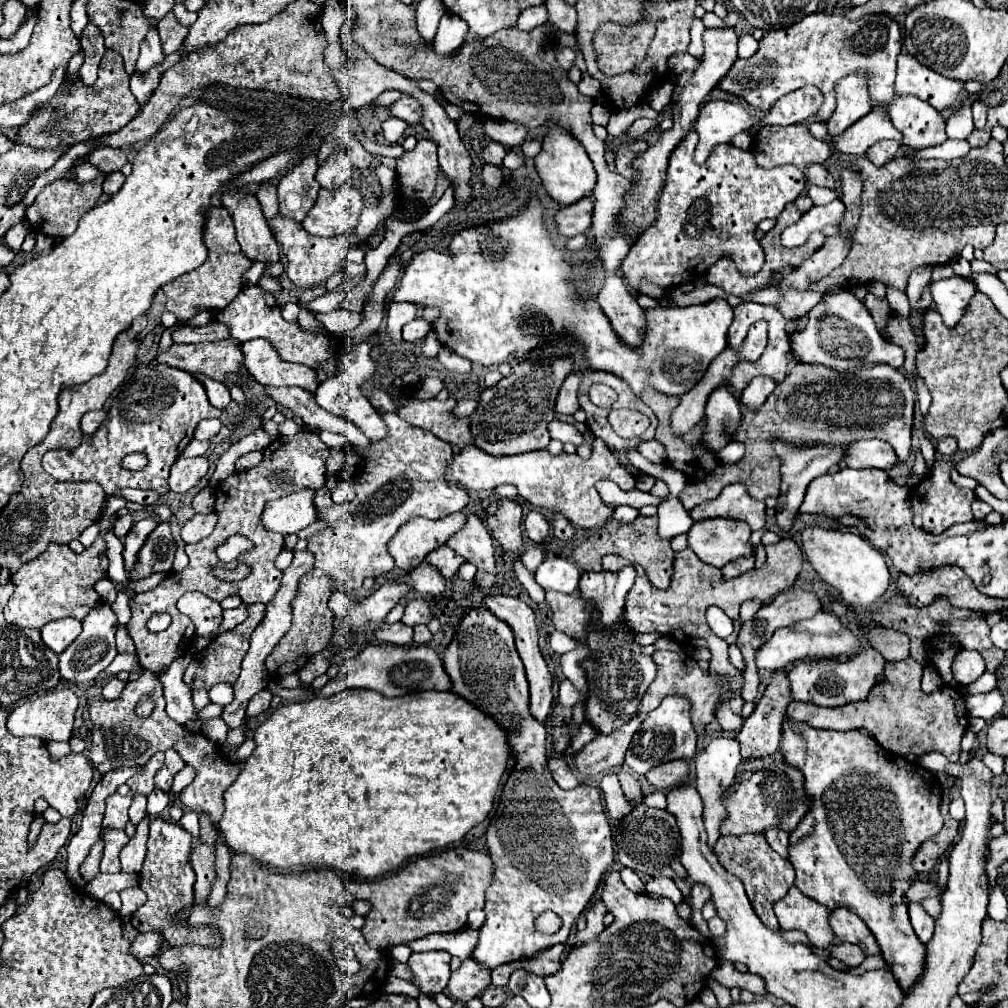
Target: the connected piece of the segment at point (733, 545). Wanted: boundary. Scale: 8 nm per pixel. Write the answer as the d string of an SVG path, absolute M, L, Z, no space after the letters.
M712 518L712 520L700 520L694 522L694 526L688 532L688 546L696 552L696 556L716 568L726 566L738 556L748 556L752 552L752 546L748 544L750 540L750 528L748 524L740 520L728 520L728 518Z

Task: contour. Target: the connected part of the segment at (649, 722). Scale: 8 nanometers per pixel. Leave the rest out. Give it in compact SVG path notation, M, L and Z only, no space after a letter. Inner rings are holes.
M666 696L662 704L646 714L636 730L632 744L626 752L626 766L638 774L646 774L650 768L670 760L690 760L696 752L696 732L690 722L690 700L682 696ZM694 746L694 748L692 748Z

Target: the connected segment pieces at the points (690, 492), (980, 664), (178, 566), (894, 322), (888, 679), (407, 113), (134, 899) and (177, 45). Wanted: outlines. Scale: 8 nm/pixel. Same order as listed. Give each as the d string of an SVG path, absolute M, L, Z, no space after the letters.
M798 362L760 408L748 410L744 404L740 404L742 420L734 432L736 436L730 434L730 440L746 444L746 454L736 464L722 464L718 462L716 454L706 452L706 444L702 438L706 418L700 422L700 426L688 430L682 436L672 434L670 414L678 406L680 398L670 398L668 394L658 394L656 390L642 390L640 400L650 406L658 416L654 438L666 448L668 464L686 476L688 484L680 492L680 500L686 510L692 510L706 500L718 498L722 488L734 482L744 484L746 492L756 500L766 500L768 496L776 498L780 492L780 458L770 450L770 446L764 446L774 440L782 440L794 448L802 448L878 438L894 448L894 452L898 454L898 462L906 462L910 456L916 394L910 386L910 380L902 372L886 364L864 368L858 374L838 374L836 370L826 366Z
M962 648L958 652L958 656L954 658L952 662L952 674L954 674L954 680L962 686L974 682L976 678L980 678L982 674L986 672L986 666L984 666L984 658L974 652L974 650L966 650Z
M176 536L177 551L173 562L173 569L176 572L182 571L188 565L188 557L184 552L184 544L180 542L180 536Z
M900 316L892 318L892 320L888 322L886 332L888 332L888 340L890 340L890 342L894 342L894 344L898 344L898 346L902 346L902 348L906 350L904 370L906 370L908 374L912 374L912 370L914 370L914 360L916 360L916 346L914 346L914 334L912 334L912 330L910 330L908 320L906 320L906 318L900 318Z
M914 658L888 662L880 688L876 688L876 692L872 692L866 702L852 702L838 708L820 708L810 702L792 702L788 706L786 716L792 722L806 722L814 728L830 728L830 730L862 728L864 732L872 734L882 744L882 748L900 756L912 754L918 758L930 750L936 750L942 752L950 762L958 762L960 740L964 730L968 728L964 696L960 690L954 690L952 686L942 686L942 690L924 694L920 690L920 680L922 680L922 664L918 664Z
M402 96L390 106L390 116L400 118L408 124L418 124L422 116L422 106L412 96Z
M128 888L120 892L120 896L122 896L122 908L118 912L124 920L130 920L130 916L146 902L146 894L140 888Z
M168 12L158 22L158 32L160 32L160 40L162 40L162 52L168 56L168 54L172 54L172 52L182 48L182 44L186 40L186 34L188 34L188 28L178 24L174 14Z

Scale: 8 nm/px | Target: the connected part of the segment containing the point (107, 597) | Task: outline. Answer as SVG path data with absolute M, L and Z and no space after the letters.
M109 578L99 580L94 585L94 589L99 594L101 599L109 604L112 604L117 598L116 589Z

